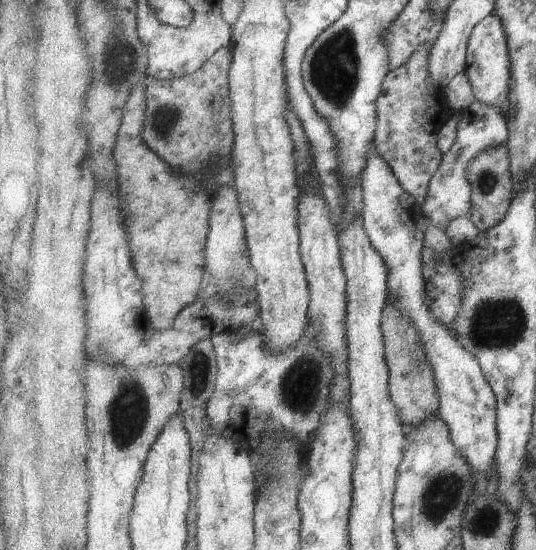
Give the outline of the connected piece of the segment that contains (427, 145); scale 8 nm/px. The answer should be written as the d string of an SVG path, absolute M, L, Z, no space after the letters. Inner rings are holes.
M423 44L413 52L408 64L390 71L385 78L384 92L381 92L377 100L374 140L374 146L379 148L379 154L389 162L403 189L421 206L428 199L433 176L440 171L442 164L443 155L437 148L437 134L455 112L449 105L446 92L433 84L433 76L429 72L431 50L431 46Z

